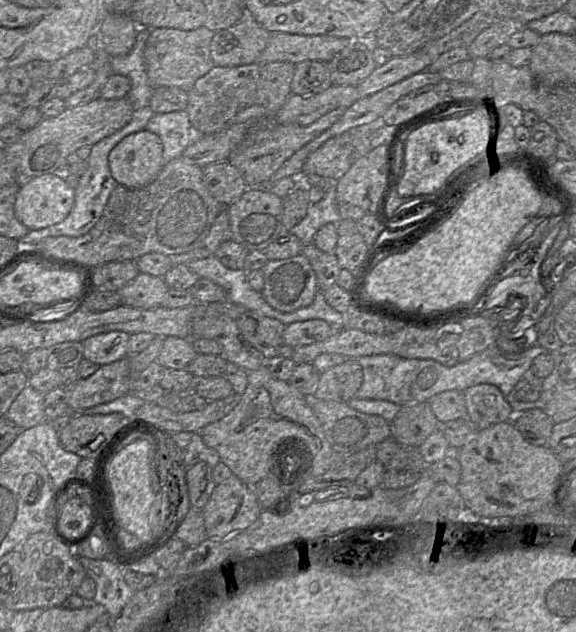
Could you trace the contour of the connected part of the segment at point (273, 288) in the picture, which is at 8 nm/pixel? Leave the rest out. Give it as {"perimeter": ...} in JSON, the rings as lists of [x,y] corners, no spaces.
{"perimeter":[[[302,253],[282,260],[268,260],[262,272],[264,287],[261,294],[272,308],[280,312],[293,312],[310,305],[319,289],[316,274]]]}

